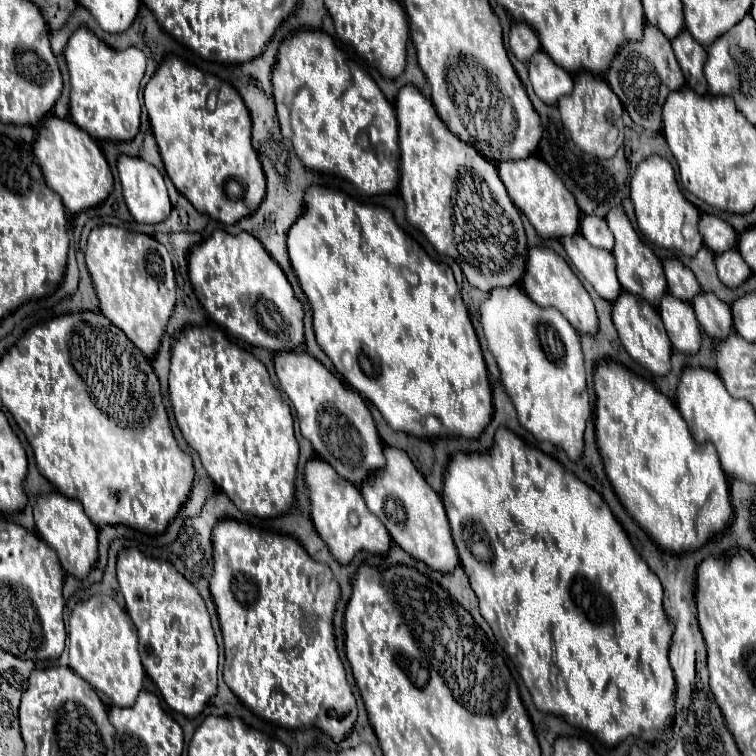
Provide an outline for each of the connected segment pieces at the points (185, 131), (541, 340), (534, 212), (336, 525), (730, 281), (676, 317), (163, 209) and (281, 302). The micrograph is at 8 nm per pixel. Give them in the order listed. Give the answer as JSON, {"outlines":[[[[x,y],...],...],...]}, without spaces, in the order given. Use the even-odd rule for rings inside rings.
{"outlines":[[[[169,56],[147,82],[143,90],[143,100],[149,112],[153,136],[165,162],[165,172],[175,184],[175,188],[195,206],[195,210],[225,224],[235,224],[241,218],[253,214],[253,210],[265,198],[265,174],[251,146],[249,110],[241,96],[237,100],[237,90],[231,84],[219,80],[217,76],[204,73],[191,64],[185,64],[177,56]],[[211,92],[217,92],[215,110],[207,108],[207,98]]],[[[519,286],[491,290],[489,298],[479,306],[479,316],[519,422],[537,440],[561,446],[575,462],[583,456],[583,432],[591,416],[579,334],[559,310],[537,306]]],[[[529,156],[525,160],[501,162],[497,170],[509,192],[509,198],[529,218],[541,238],[563,238],[579,232],[581,210],[575,198],[571,198],[571,192],[563,186],[563,182],[559,182],[559,176],[541,158]]],[[[313,458],[305,468],[305,482],[311,498],[311,520],[317,534],[329,546],[333,558],[339,564],[349,564],[357,552],[371,552],[377,556],[387,556],[391,548],[391,536],[383,522],[371,514],[363,502],[361,492],[355,484],[339,478],[339,474],[321,458]]],[[[727,250],[723,254],[717,254],[715,264],[717,264],[719,280],[729,288],[741,286],[751,276],[751,268],[743,262],[737,250]]],[[[665,294],[659,306],[659,314],[671,338],[673,350],[683,354],[699,352],[701,330],[689,302],[683,302],[673,294]]],[[[121,156],[117,170],[131,216],[143,224],[163,222],[171,212],[171,202],[161,172],[133,156]]],[[[215,230],[207,240],[193,246],[189,254],[189,278],[195,296],[207,310],[213,322],[217,322],[227,334],[239,338],[247,344],[267,348],[271,352],[293,352],[303,344],[303,306],[293,294],[279,264],[267,254],[267,250],[247,232],[227,234],[225,230]]]]}

